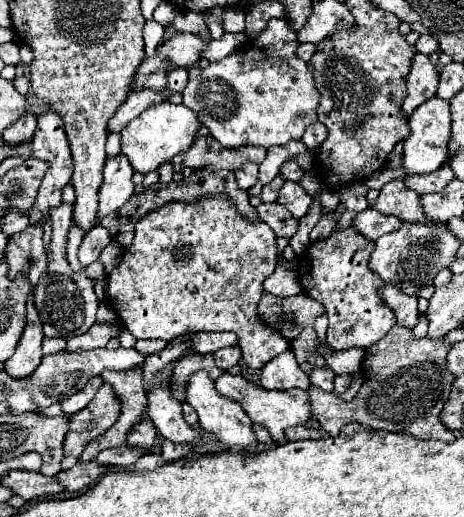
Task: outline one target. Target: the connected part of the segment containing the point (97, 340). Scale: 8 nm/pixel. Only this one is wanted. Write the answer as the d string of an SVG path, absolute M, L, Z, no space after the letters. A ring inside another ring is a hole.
M94 324L86 334L78 336L78 338L70 338L66 342L64 352L88 352L94 348L104 348L108 344L108 340L112 336L116 336L116 328L108 326L108 324Z

